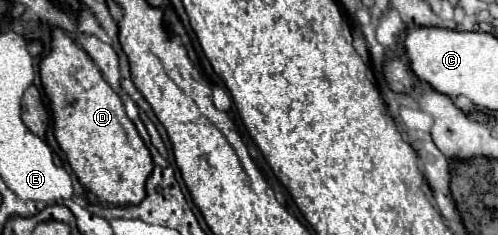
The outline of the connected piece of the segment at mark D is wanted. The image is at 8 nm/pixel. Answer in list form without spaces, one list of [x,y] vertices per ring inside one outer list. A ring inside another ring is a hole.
[[[54,28],[52,30],[52,52],[42,60],[40,76],[42,76],[42,86],[46,90],[46,96],[50,100],[56,142],[66,152],[68,162],[70,162],[74,174],[78,176],[78,180],[82,182],[82,186],[102,202],[120,204],[120,206],[138,204],[144,198],[144,182],[152,170],[152,156],[150,156],[148,148],[144,146],[142,138],[138,136],[136,126],[126,116],[118,94],[102,78],[98,66],[74,42],[72,36],[68,36],[60,28]]]

